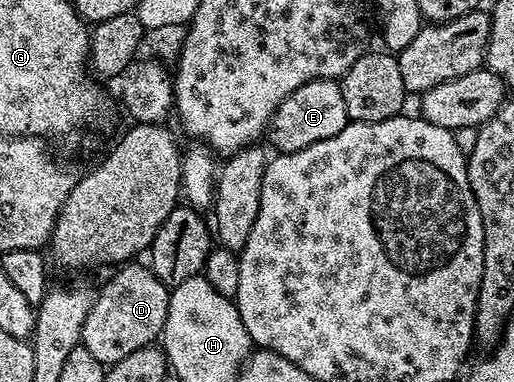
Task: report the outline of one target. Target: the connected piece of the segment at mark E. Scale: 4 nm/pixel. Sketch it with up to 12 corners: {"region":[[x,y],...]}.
{"region":[[319,78],[278,104],[267,145],[302,152],[349,121],[339,81]]}

